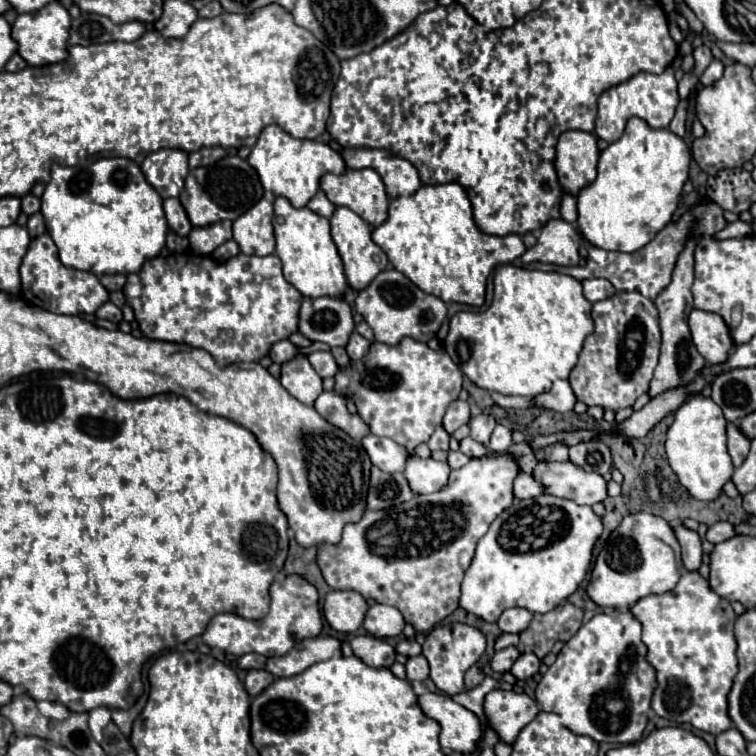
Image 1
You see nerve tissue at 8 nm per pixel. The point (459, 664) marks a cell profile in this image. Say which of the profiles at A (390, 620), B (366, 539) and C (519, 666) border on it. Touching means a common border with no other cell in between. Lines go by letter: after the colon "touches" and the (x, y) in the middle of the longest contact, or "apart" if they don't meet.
A: apart
B: touches (432, 629)
C: apart

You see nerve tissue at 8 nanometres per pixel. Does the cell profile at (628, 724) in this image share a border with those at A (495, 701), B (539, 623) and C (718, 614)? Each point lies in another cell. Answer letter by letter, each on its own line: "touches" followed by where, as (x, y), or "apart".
A: touches (537, 703)
B: touches (573, 633)
C: touches (646, 657)

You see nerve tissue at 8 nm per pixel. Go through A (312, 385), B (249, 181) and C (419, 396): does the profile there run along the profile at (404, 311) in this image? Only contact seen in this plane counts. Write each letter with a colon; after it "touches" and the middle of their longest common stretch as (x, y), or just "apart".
A: apart
B: apart
C: touches (401, 341)

